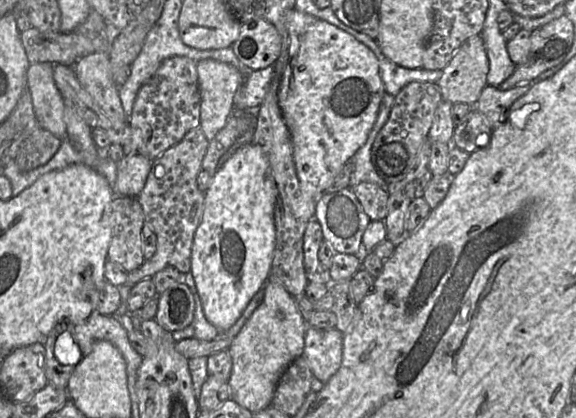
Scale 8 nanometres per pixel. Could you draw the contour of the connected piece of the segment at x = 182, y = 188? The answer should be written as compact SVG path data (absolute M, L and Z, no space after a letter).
M199 127L194 128L179 143L153 161L145 187L137 199L142 206L146 224L150 225L157 236L157 250L140 268L128 273L125 286L133 287L168 266L183 274L191 272L192 245L202 219L205 199L205 193L198 188L197 177L208 144L203 131Z

